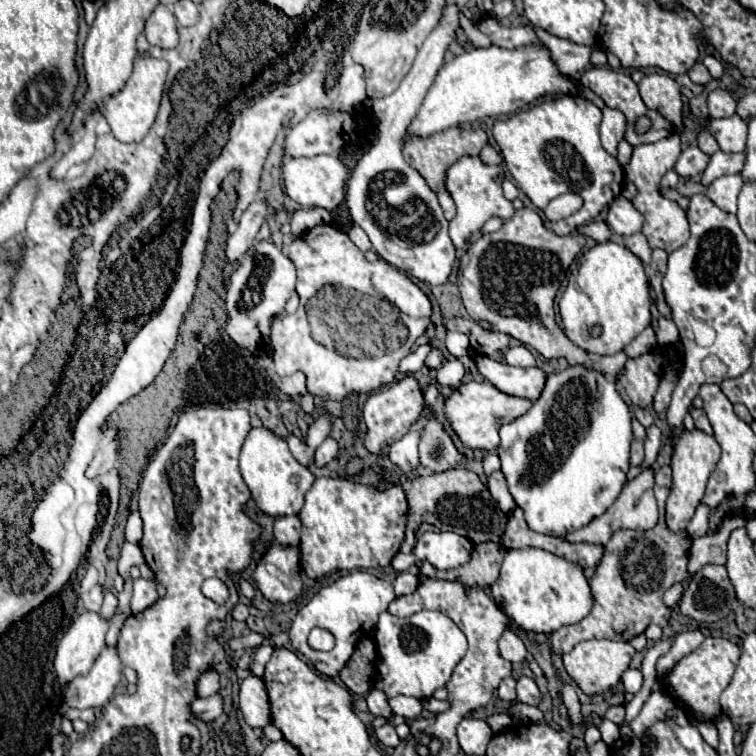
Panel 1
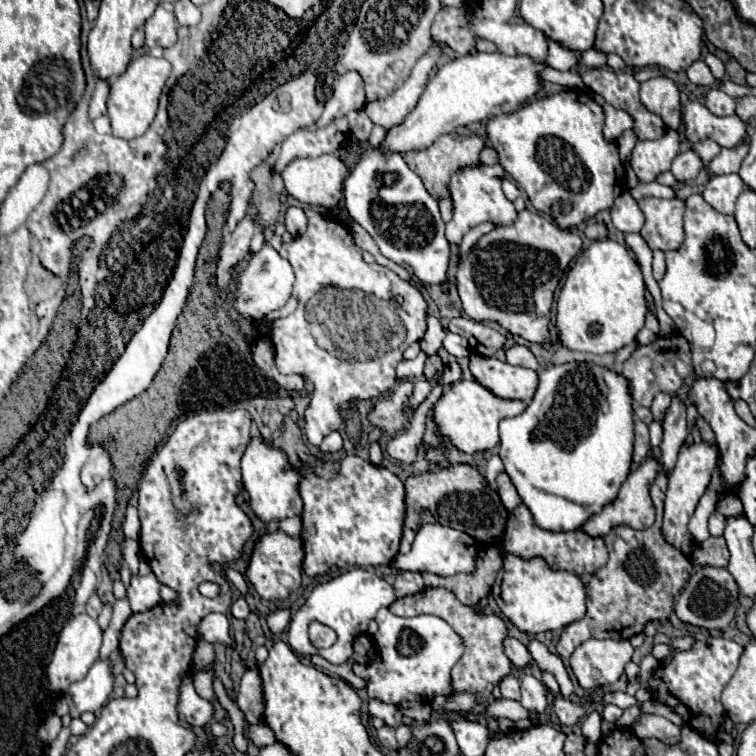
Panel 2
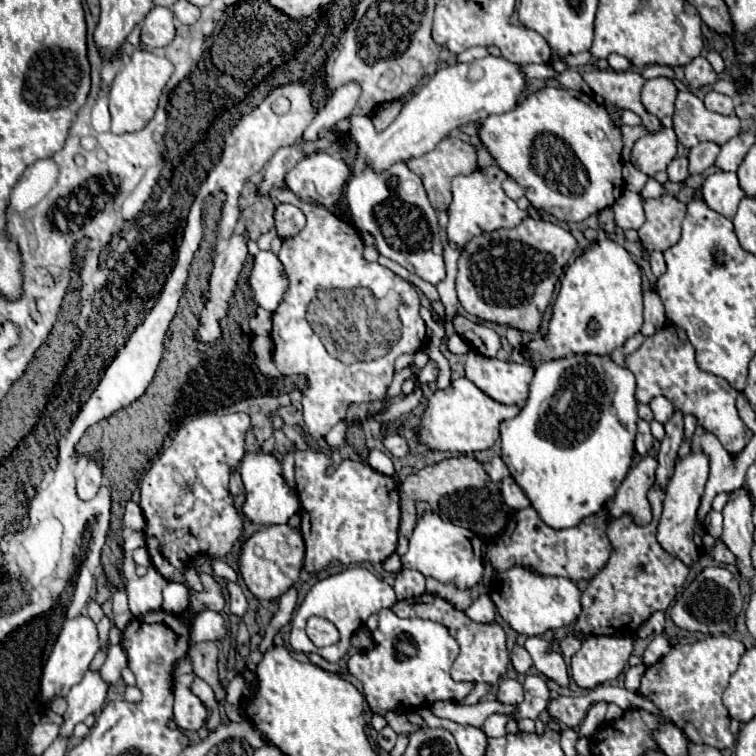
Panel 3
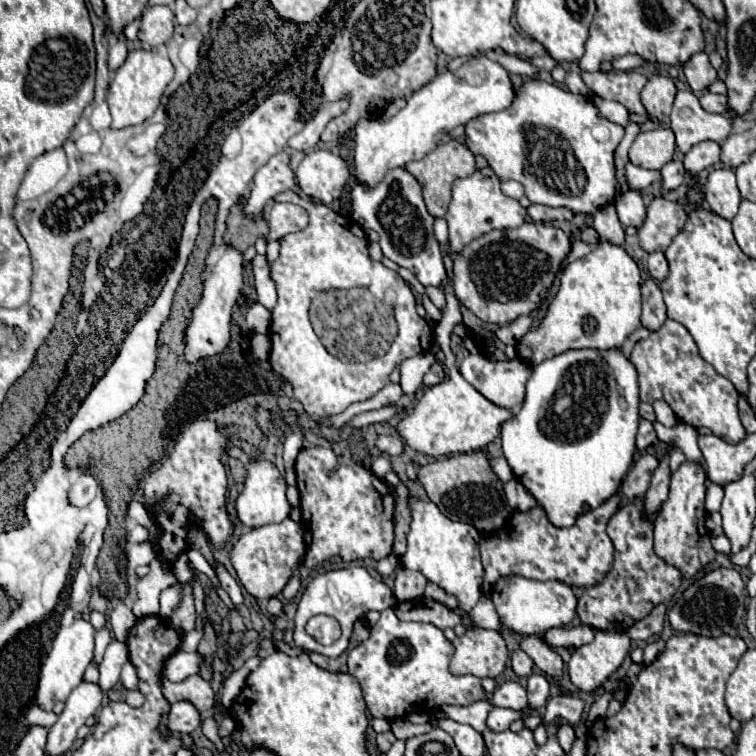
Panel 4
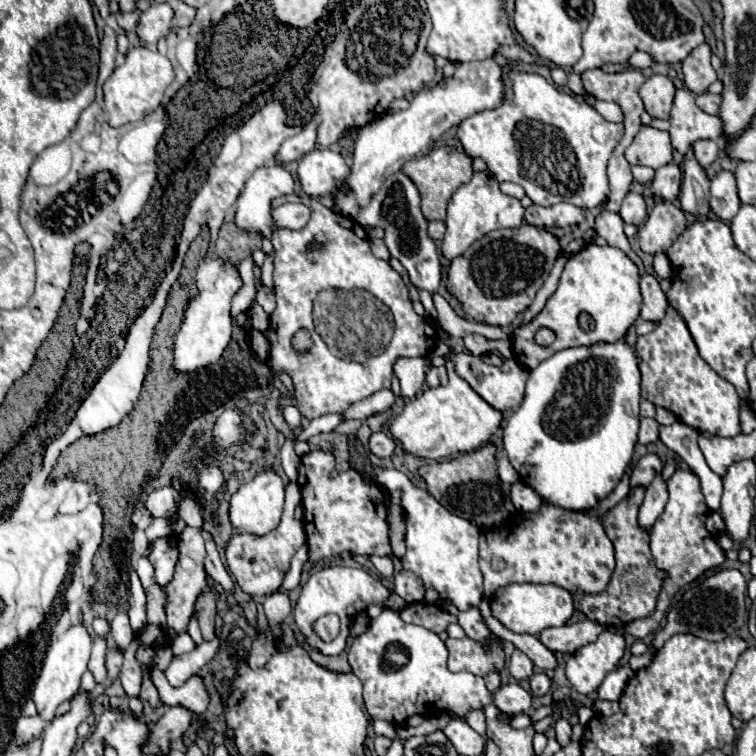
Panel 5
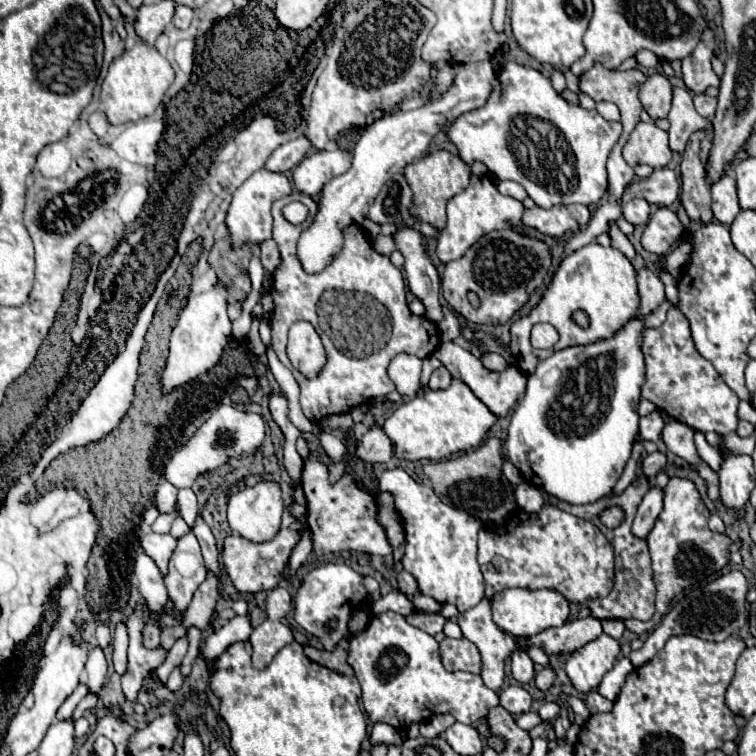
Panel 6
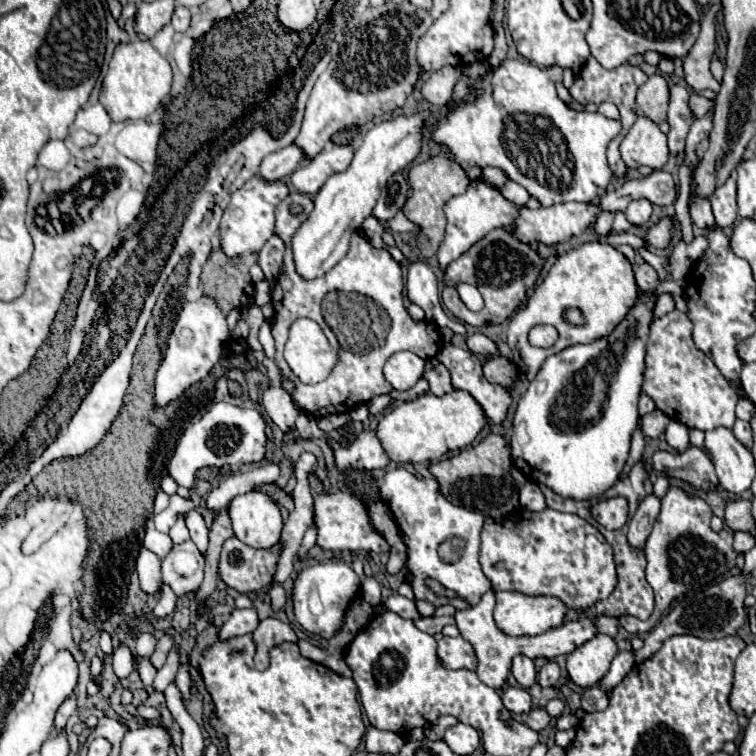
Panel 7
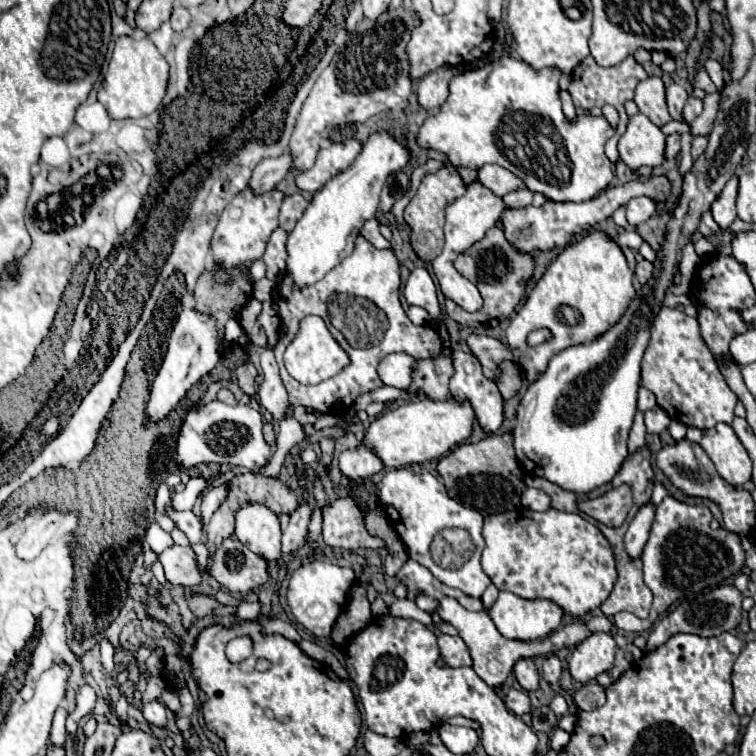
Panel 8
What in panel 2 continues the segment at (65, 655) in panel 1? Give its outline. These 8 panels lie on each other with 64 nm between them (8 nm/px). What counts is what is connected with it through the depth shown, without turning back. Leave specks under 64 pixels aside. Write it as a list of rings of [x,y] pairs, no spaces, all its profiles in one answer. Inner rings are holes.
[[[78,614],[72,616],[66,624],[64,630],[60,632],[58,644],[54,648],[52,660],[46,668],[46,676],[48,676],[48,690],[50,692],[66,692],[70,688],[72,682],[78,682],[86,676],[88,668],[98,660],[98,650],[102,644],[102,630],[98,626],[98,622],[94,618],[90,618],[88,614]]]

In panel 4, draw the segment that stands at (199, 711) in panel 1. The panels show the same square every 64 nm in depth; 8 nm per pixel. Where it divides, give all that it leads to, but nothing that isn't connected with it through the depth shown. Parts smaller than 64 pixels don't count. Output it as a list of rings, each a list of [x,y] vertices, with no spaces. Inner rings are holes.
[[[176,702],[170,708],[166,728],[172,734],[190,734],[200,724],[200,712],[190,702]]]

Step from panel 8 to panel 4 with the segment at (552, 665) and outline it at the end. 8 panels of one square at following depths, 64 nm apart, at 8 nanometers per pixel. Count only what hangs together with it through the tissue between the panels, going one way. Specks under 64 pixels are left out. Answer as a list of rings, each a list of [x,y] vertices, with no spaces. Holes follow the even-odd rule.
[[[532,674],[528,678],[528,708],[540,708],[550,696],[550,684],[544,674]]]

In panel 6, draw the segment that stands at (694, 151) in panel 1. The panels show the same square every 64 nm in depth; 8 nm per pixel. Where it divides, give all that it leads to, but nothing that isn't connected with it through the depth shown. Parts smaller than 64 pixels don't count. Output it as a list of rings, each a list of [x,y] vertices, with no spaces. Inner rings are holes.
[[[660,168],[660,170],[654,170],[652,176],[632,182],[624,190],[620,198],[620,206],[624,206],[632,198],[644,198],[646,202],[656,206],[672,206],[678,200],[678,194],[680,194],[680,182],[674,170]]]

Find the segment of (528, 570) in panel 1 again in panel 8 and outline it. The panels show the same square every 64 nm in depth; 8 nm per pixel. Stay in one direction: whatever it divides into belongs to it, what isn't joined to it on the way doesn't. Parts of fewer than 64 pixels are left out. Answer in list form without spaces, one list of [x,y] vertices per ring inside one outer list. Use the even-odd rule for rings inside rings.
[[[500,592],[488,610],[498,632],[510,640],[538,640],[554,632],[562,622],[562,608],[550,600],[524,600],[512,592]]]

